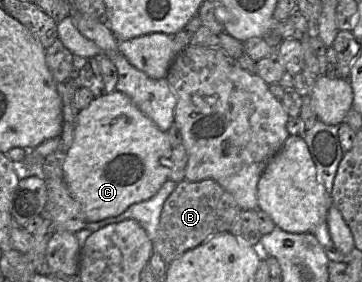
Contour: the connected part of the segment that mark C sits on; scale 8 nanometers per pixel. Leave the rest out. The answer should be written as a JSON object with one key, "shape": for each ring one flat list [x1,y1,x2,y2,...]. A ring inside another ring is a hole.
{"shape":[[119,91,103,93,94,97,76,116,73,143,63,163,63,180,88,223,116,217,132,204,153,197,169,179,171,169,166,160,172,148,168,133,161,131,126,94]]}

